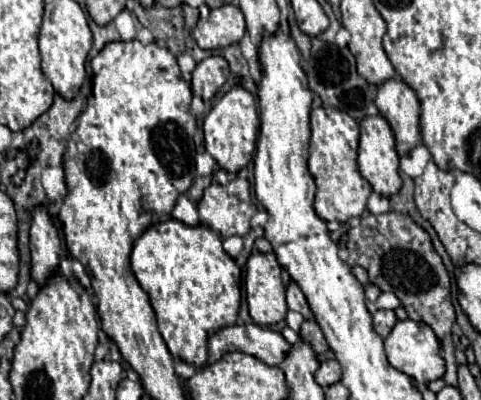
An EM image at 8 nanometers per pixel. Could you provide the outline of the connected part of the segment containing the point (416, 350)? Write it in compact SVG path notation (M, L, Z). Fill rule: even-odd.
M411 319L397 321L393 331L385 337L385 353L387 353L387 361L397 371L409 375L417 383L429 383L429 381L441 379L445 373L445 361L439 355L439 341L433 329L425 323L417 323Z

